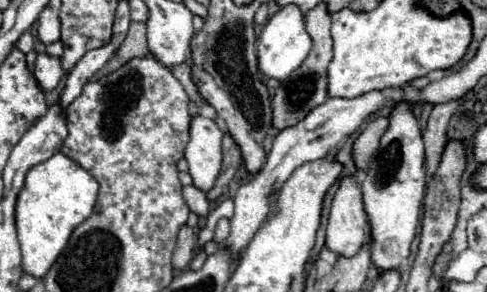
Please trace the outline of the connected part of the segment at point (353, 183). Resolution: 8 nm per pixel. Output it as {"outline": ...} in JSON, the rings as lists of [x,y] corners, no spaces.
{"outline":[[[355,175],[343,177],[331,203],[327,247],[337,255],[355,255],[365,243],[367,213]]]}

